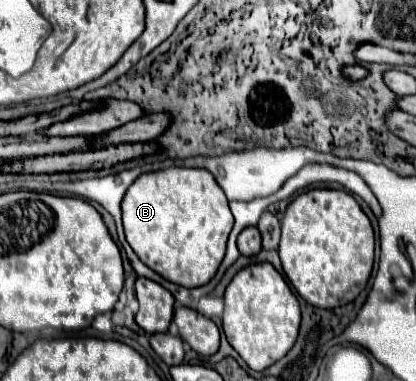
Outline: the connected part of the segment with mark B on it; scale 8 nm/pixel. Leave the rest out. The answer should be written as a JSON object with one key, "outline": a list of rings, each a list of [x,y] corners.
{"outline":[[[170,167],[140,175],[122,201],[126,241],[152,271],[186,289],[206,285],[218,271],[232,229],[228,199],[206,169]]]}

